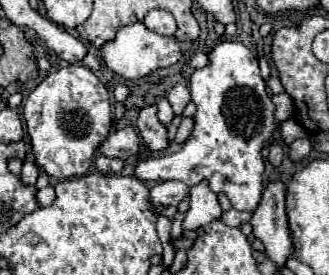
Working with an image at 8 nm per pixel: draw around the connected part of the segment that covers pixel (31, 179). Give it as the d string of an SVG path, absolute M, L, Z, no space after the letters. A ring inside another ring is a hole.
M24 161L22 175L20 175L22 183L26 183L26 185L34 185L34 183L36 183L36 179L38 179L38 175L40 175L38 165L36 165L34 161Z

